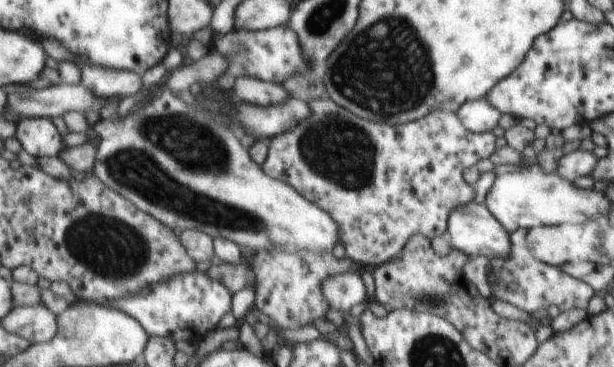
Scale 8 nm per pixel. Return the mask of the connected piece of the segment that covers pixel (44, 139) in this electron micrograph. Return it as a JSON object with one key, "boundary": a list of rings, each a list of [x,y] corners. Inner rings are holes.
{"boundary":[[[49,117],[22,119],[16,124],[16,137],[32,157],[54,157],[62,150],[62,137]]]}

